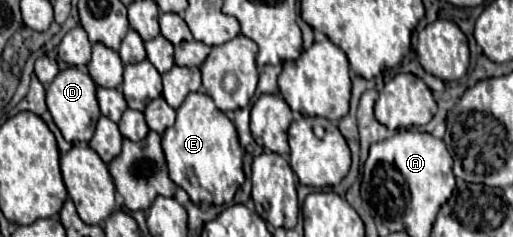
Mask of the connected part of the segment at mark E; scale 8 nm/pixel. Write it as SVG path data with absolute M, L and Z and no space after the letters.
M189 92L177 108L177 120L163 134L163 150L169 164L171 180L181 186L189 198L199 204L229 204L237 188L246 180L243 150L239 146L235 124L203 92Z

